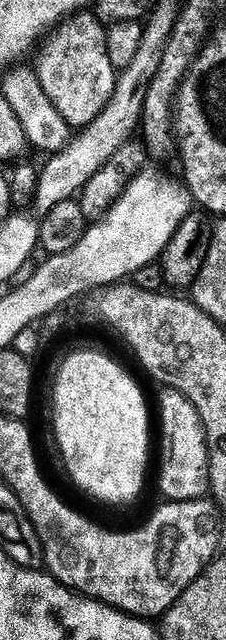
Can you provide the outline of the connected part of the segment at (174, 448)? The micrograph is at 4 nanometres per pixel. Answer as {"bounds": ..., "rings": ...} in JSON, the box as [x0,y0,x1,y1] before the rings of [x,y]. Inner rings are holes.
{"bounds":[158,391,210,502],"rings":[[[167,391],[160,405],[162,455],[158,483],[167,502],[203,500],[210,489],[210,448],[198,411],[181,392]]]}

